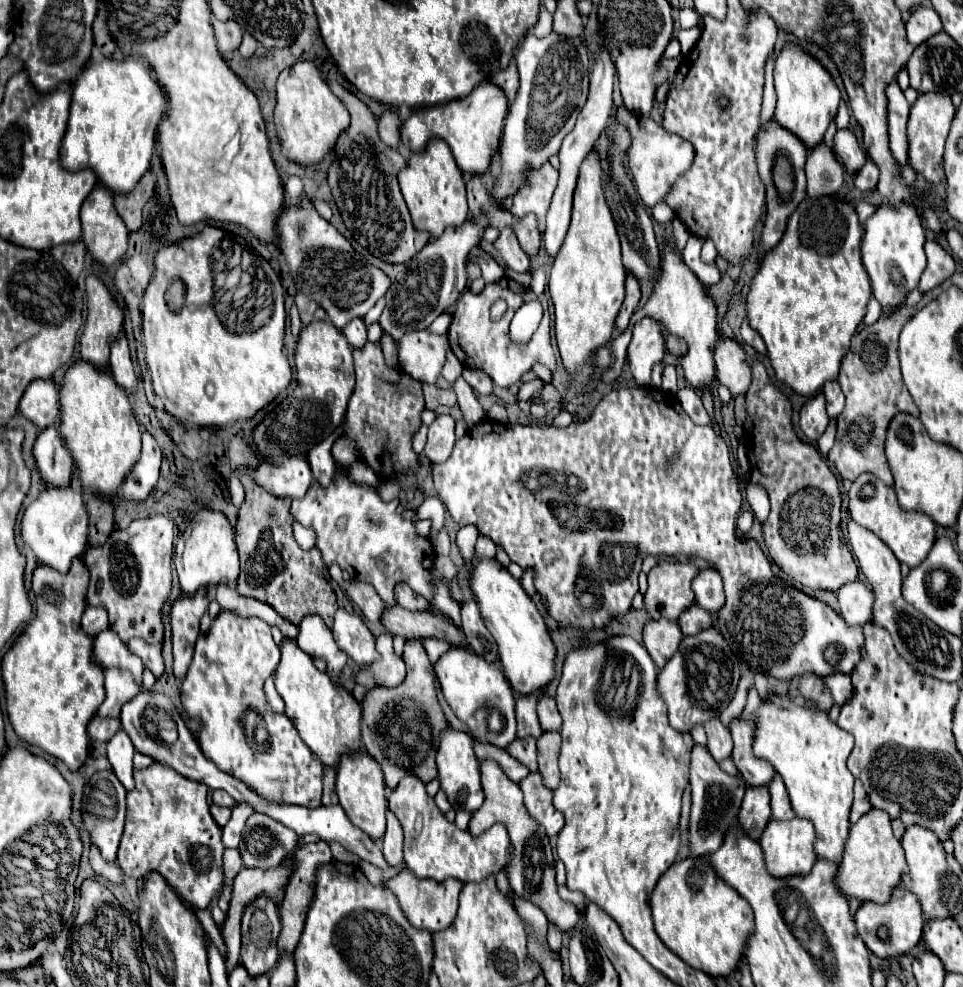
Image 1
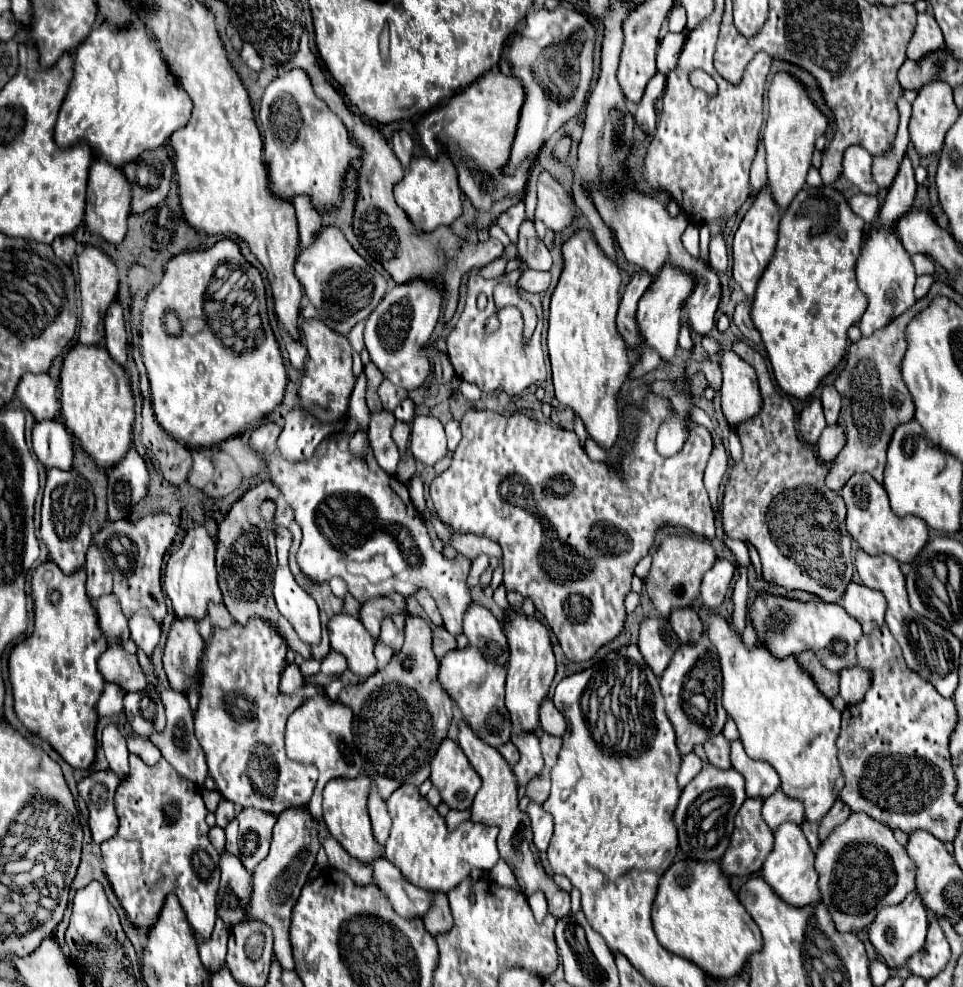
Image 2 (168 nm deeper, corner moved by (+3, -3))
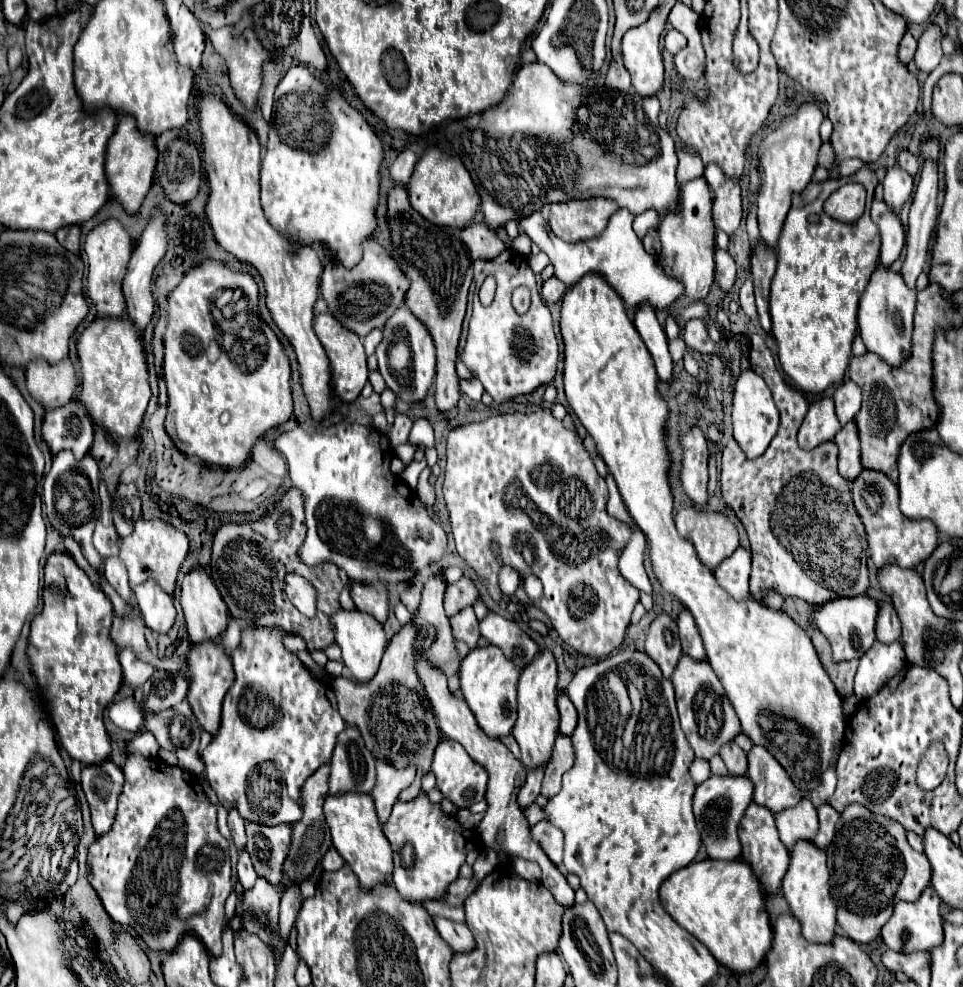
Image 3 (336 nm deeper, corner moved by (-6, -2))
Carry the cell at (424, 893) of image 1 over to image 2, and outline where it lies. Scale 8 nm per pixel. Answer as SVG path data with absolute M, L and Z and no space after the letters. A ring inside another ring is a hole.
M436 893L434 907L424 917L424 927L434 937L438 933L448 933L452 929L452 915L450 915L450 907L446 903L446 895L444 893Z

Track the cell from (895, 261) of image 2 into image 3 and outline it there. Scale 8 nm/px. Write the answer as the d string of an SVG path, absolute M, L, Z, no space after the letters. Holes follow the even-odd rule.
M877 266L871 274L869 286L859 304L859 334L869 352L879 354L887 364L899 366L911 350L911 332L913 332L913 312L915 312L917 290L909 288L903 282L903 276L891 268Z

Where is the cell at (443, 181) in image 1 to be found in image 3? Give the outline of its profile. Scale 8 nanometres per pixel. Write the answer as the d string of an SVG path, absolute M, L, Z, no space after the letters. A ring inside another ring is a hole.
M427 150L419 158L407 190L413 210L417 210L425 220L437 226L465 228L479 210L479 196L471 180L471 174L467 172L461 160L447 156L441 150Z

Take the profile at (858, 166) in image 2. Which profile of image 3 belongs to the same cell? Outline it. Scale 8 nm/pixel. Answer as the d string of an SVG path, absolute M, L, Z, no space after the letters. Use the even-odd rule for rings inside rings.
M891 166L885 172L883 188L885 188L885 202L895 212L899 212L901 206L905 204L905 200L909 198L909 194L913 192L913 178L905 170L901 170L897 166Z

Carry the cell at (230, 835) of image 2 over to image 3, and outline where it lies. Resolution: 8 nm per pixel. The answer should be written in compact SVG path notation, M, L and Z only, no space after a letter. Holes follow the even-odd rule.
M245 848L239 852L237 878L239 878L239 882L243 884L243 888L251 888L251 886L255 884L255 880L257 880L257 874L255 874L253 862L251 862L251 858L249 858L249 854L247 854L247 850L245 850Z

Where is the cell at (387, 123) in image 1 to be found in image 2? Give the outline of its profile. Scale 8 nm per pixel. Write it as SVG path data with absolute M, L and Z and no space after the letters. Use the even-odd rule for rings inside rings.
M406 131L396 133L394 139L392 139L392 151L396 153L396 157L398 157L398 161L400 161L400 165L404 169L408 167L408 163L412 159L412 145L414 143L412 143L412 139L410 139L410 135Z

